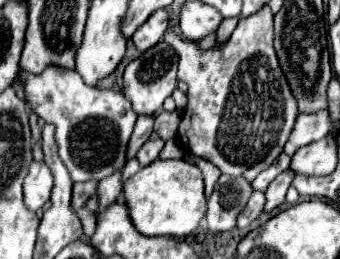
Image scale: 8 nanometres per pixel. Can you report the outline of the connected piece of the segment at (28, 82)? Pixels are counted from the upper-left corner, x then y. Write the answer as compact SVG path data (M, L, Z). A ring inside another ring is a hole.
M48 67L42 75L20 73L28 95L28 109L48 123L56 125L60 159L70 171L72 181L102 181L126 165L126 149L136 123L132 103L114 89L90 87L76 71Z

